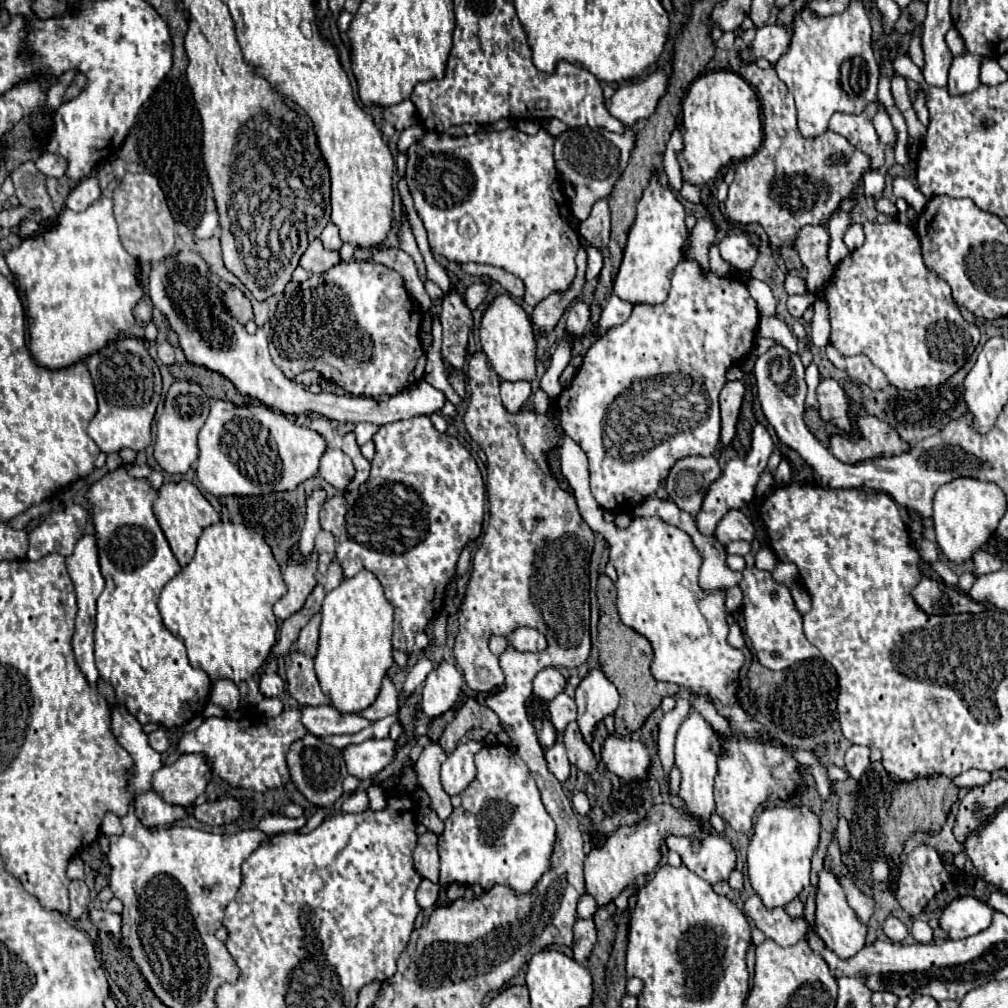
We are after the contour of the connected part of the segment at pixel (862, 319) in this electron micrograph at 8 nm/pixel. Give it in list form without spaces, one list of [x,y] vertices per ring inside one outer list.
[[[899,221],[885,225],[867,223],[865,243],[837,265],[833,279],[823,291],[831,311],[829,343],[843,355],[867,355],[897,389],[919,389],[945,383],[965,365],[979,343],[979,329],[961,317],[949,285],[925,267],[915,231]]]

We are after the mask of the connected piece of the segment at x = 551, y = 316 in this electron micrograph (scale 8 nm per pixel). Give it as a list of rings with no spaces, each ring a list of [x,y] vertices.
[[[581,245],[575,257],[575,265],[577,265],[577,273],[573,279],[573,285],[569,285],[569,289],[565,293],[551,293],[547,299],[543,299],[535,309],[533,309],[533,325],[541,331],[551,331],[559,317],[565,313],[565,309],[573,303],[573,299],[579,297],[583,285],[585,285],[585,267],[587,267],[587,251]]]

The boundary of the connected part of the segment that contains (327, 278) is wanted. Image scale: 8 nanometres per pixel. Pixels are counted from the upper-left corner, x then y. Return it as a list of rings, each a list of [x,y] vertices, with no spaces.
[[[347,261],[347,263],[339,263],[333,269],[321,273],[321,275],[311,275],[307,281],[303,281],[301,285],[287,289],[281,303],[275,309],[275,315],[271,319],[271,357],[273,363],[283,371],[285,377],[293,379],[297,373],[313,369],[317,373],[323,375],[323,379],[343,387],[347,393],[351,395],[359,395],[359,397],[379,397],[379,395],[397,395],[403,389],[407,389],[409,385],[415,385],[417,381],[423,379],[423,371],[425,371],[425,353],[421,351],[421,341],[419,341],[419,323],[421,323],[421,315],[419,315],[419,305],[413,303],[413,299],[409,297],[409,293],[403,287],[403,277],[379,263],[373,261]]]

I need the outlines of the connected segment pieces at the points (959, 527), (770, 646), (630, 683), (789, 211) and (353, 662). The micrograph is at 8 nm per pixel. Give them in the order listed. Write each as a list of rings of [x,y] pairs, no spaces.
[[[971,477],[955,479],[943,485],[935,493],[933,505],[933,523],[935,523],[935,537],[941,553],[951,563],[965,563],[973,557],[977,549],[981,549],[995,533],[1001,517],[1005,515],[1007,501],[1003,491],[995,483],[977,481]]]
[[[745,569],[743,581],[739,583],[743,589],[743,603],[745,603],[745,633],[753,643],[753,649],[759,661],[773,671],[781,671],[791,667],[797,661],[813,659],[819,655],[819,649],[811,645],[803,633],[803,619],[795,611],[793,597],[789,589],[777,581],[773,581],[769,571],[759,569]]]
[[[601,573],[597,579],[597,599],[599,599],[599,625],[597,625],[597,649],[599,649],[599,665],[605,673],[605,677],[617,687],[621,695],[621,703],[615,711],[615,733],[625,737],[633,731],[637,731],[643,721],[661,705],[661,699],[667,695],[677,695],[677,685],[673,683],[661,683],[655,681],[649,665],[653,661],[653,649],[651,643],[633,631],[631,627],[623,625],[615,607],[615,585],[613,581]]]
[[[741,63],[739,75],[757,91],[763,107],[763,143],[759,151],[743,159],[735,165],[735,179],[729,187],[729,195],[725,201],[727,217],[737,223],[759,223],[765,233],[769,235],[769,241],[775,249],[783,245],[791,245],[793,237],[803,225],[823,225],[827,217],[837,209],[839,201],[843,197],[849,197],[853,187],[857,187],[857,179],[863,177],[863,173],[869,169],[869,157],[857,151],[853,145],[849,145],[841,135],[827,131],[825,135],[817,139],[805,139],[797,129],[797,117],[795,117],[795,103],[793,95],[789,93],[787,85],[777,77],[775,69],[759,69],[755,63]]]
[[[363,569],[355,577],[343,579],[337,589],[325,595],[321,618],[319,649],[315,655],[321,691],[339,713],[359,713],[377,699],[381,679],[393,665],[393,607],[385,599],[377,577]]]

